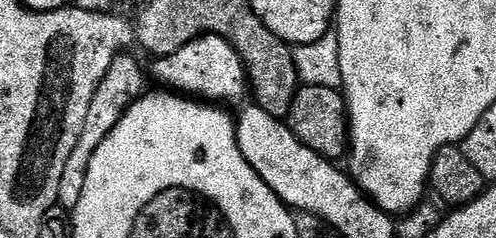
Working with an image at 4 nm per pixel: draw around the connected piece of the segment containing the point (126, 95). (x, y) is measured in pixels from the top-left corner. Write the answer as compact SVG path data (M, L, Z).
M123 52L116 60L112 60L112 66L108 68L108 76L100 80L100 88L96 88L96 96L92 96L92 108L88 108L88 116L84 120L84 132L80 132L80 140L76 140L76 148L72 148L72 156L68 156L68 164L64 164L64 172L60 175L60 192L58 193L58 205L65 210L74 211L76 204L80 204L80 192L84 192L84 180L88 176L88 164L92 156L96 156L96 148L104 144L108 132L120 124L124 112L128 112L130 105L147 93L148 74L142 66L133 58L133 53Z

